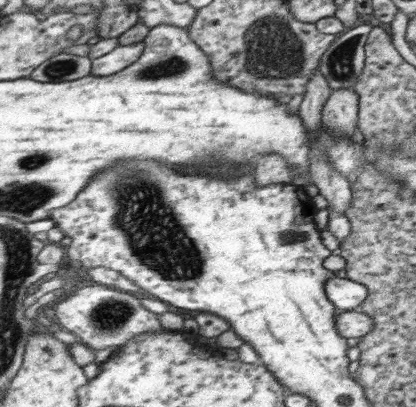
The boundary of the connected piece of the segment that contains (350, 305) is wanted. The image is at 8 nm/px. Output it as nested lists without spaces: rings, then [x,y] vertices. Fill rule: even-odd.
[[[333,276],[326,286],[327,296],[335,303],[335,308],[342,311],[353,311],[368,297],[369,286],[353,282],[349,278]]]

